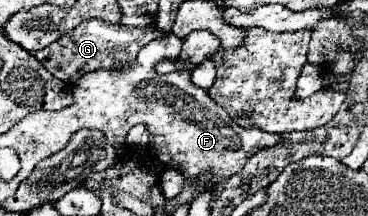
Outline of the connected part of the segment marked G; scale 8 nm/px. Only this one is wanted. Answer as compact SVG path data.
M88 19L80 23L76 29L72 29L68 35L62 35L56 43L40 49L36 53L36 59L58 79L66 83L74 83L80 75L88 71L122 71L126 65L130 65L138 51L150 43L152 39L158 39L166 33L162 33L156 25L154 27L126 27L126 25L108 25L102 19Z

